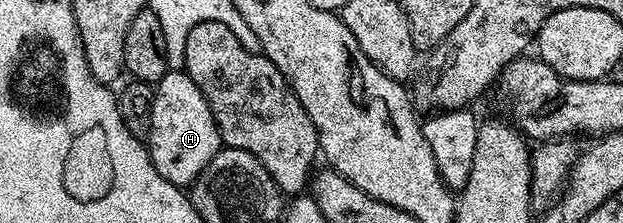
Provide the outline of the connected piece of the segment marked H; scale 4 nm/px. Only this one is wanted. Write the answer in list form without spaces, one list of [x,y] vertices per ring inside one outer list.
[[[170,70],[155,84],[154,110],[150,114],[150,134],[146,147],[158,174],[166,182],[181,186],[195,185],[196,179],[217,156],[222,147],[214,114],[198,86],[183,70]]]

